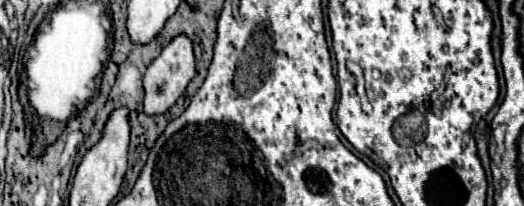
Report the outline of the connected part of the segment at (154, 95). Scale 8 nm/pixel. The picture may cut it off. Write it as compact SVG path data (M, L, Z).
M177 36L173 38L163 50L161 54L147 66L141 82L143 82L143 112L145 116L157 116L157 114L165 114L175 102L177 98L185 92L185 86L191 82L191 78L195 76L195 56L193 56L193 44L187 36Z

